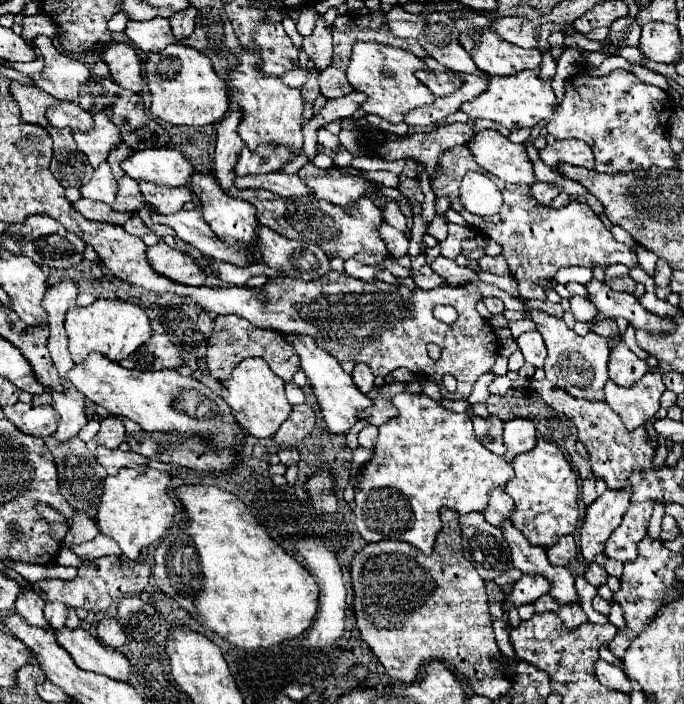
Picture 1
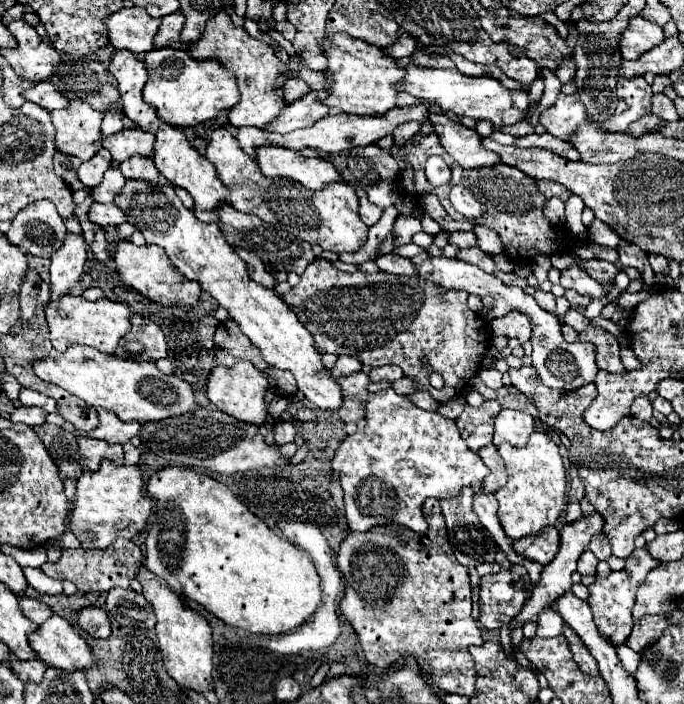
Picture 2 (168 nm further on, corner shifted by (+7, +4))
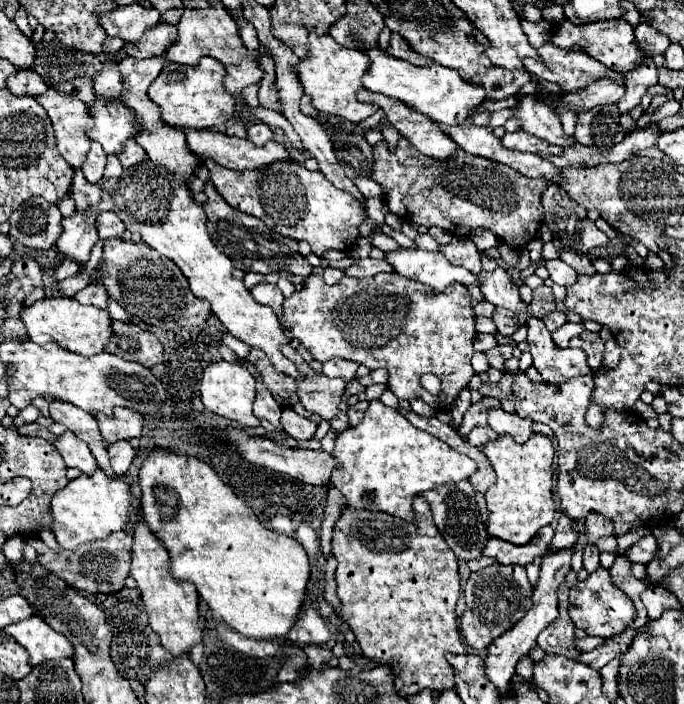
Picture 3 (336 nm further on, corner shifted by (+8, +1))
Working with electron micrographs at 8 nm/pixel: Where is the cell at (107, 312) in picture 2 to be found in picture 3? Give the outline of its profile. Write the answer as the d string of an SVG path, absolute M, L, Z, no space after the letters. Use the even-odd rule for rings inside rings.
M46 298L22 312L22 320L26 324L28 336L36 344L56 342L62 348L70 348L70 352L92 356L104 350L112 336L112 318L108 310L96 306L84 306L76 298Z

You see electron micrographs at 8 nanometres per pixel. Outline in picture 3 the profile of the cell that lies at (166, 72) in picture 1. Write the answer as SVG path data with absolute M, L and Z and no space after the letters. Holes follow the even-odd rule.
M200 58L200 64L186 66L168 62L160 76L150 84L148 96L162 110L162 120L174 128L192 128L206 130L212 126L220 126L234 116L234 100L224 88L226 68L214 58Z

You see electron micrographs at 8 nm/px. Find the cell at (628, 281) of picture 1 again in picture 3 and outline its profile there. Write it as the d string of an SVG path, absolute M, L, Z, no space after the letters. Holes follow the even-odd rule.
M562 250L562 252L560 252L560 258L562 258L568 266L572 266L578 274L588 274L588 276L596 274L592 260L590 260L588 256L584 256L584 254L572 254L572 252L568 252L568 250Z

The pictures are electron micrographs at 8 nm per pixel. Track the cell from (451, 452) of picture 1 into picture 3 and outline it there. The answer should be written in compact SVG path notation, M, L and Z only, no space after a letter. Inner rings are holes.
M372 400L358 426L350 426L336 438L338 470L332 470L332 484L346 496L350 508L368 508L386 512L406 522L414 520L412 500L424 490L440 484L456 484L470 478L478 468L476 462L454 452L436 436L414 428L398 410Z

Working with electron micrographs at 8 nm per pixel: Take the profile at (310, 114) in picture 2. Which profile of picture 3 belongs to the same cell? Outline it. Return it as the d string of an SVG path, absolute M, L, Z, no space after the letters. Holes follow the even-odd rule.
M252 124L248 126L248 138L254 142L254 144L266 144L268 140L274 138L274 130L266 124Z

